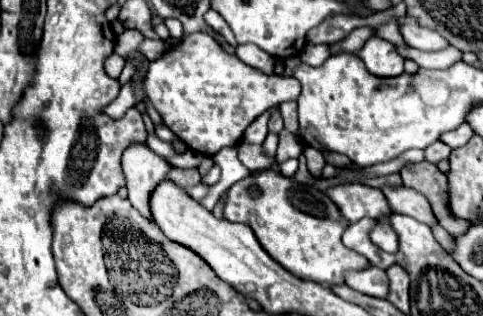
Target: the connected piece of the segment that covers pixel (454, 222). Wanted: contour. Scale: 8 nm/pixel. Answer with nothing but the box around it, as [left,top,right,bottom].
[400,162,466,234]

